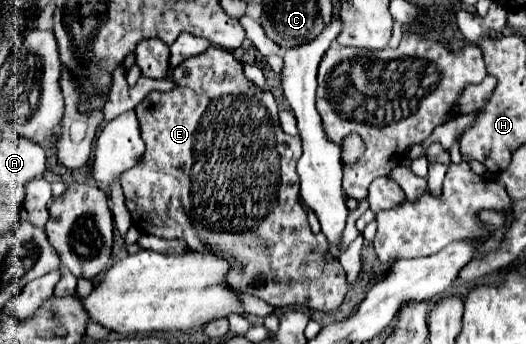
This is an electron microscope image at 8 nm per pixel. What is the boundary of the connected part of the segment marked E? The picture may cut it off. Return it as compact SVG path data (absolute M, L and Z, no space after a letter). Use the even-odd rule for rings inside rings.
M211 45L203 55L199 57L191 57L187 61L183 61L177 69L173 69L171 79L175 83L175 87L171 91L151 91L137 107L137 119L141 125L141 137L145 141L145 153L143 159L139 159L139 165L133 165L131 169L127 169L127 173L123 173L121 177L121 187L125 193L125 205L129 209L131 221L135 223L135 227L141 233L149 233L149 235L157 235L163 239L183 239L187 243L187 223L193 229L191 235L197 237L197 245L203 249L211 249L215 255L221 257L229 257L231 261L235 259L235 263L231 265L229 273L227 273L227 283L231 287L235 287L237 291L243 293L251 293L259 299L263 299L265 303L273 305L273 307L307 307L310 316L314 311L323 311L323 313L331 313L335 309L339 309L339 305L345 299L345 293L349 289L347 285L347 277L345 271L341 267L339 261L323 261L323 251L327 249L327 239L323 237L323 233L311 233L309 229L309 221L307 221L307 211L301 207L301 199L299 199L299 191L297 191L297 173L295 173L295 165L299 161L299 137L291 137L285 135L283 129L279 129L279 111L277 111L277 103L273 93L259 89L253 81L245 79L243 75L243 67L241 63L233 57L231 51L219 47L219 45Z

